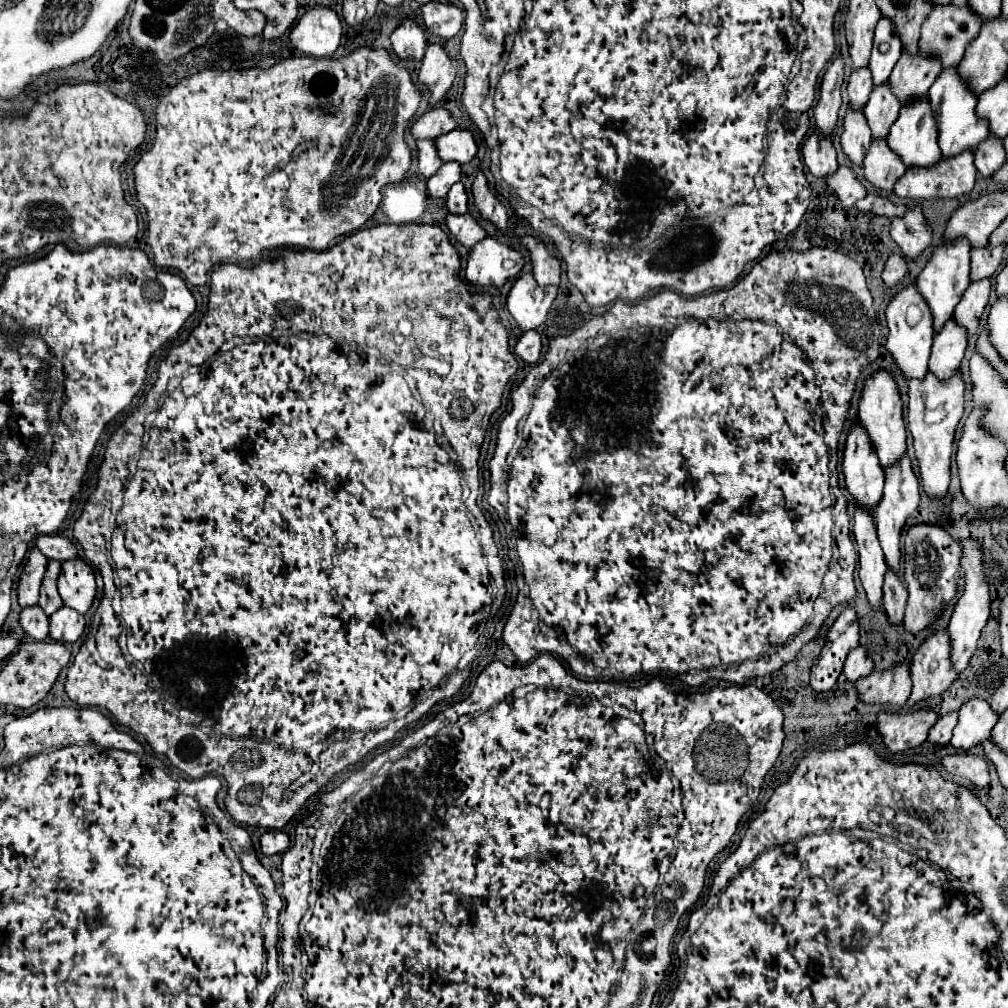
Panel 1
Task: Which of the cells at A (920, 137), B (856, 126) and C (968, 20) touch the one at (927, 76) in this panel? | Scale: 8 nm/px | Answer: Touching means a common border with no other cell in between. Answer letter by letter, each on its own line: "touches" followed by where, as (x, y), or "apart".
A: touches (914, 101)
B: apart
C: touches (931, 57)

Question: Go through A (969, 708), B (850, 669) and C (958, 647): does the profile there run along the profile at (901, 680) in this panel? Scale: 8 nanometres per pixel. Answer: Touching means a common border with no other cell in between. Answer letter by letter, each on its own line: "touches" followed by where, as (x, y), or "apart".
A: apart
B: touches (864, 677)
C: apart

